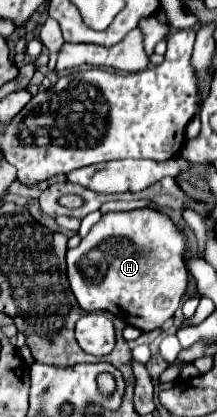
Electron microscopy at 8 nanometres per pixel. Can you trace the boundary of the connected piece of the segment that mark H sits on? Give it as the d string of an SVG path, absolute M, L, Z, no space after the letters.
M134 209L126 213L108 213L90 229L78 247L66 253L66 275L78 305L86 313L110 311L124 323L140 331L154 331L168 321L178 309L178 301L188 289L190 273L184 265L188 239L178 227L158 209Z

